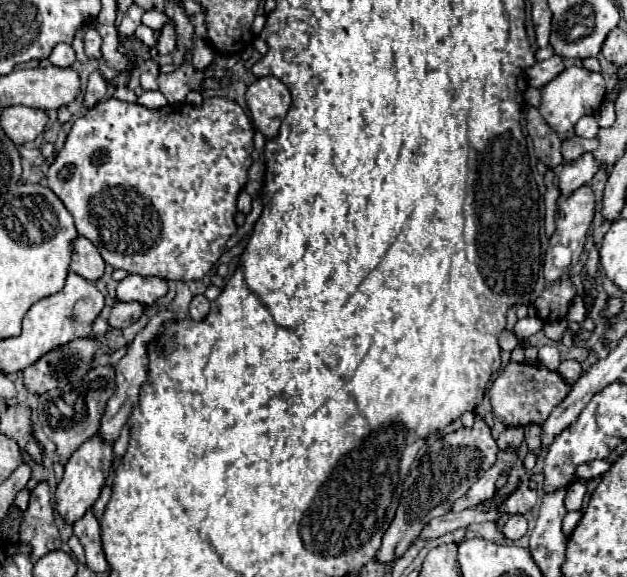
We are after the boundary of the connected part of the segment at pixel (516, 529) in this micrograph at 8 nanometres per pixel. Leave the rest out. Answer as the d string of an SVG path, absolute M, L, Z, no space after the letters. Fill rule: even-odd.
M513 514L509 516L509 520L505 522L505 526L501 528L501 532L505 534L505 538L509 540L519 540L521 536L525 536L527 532L527 520L521 514Z

